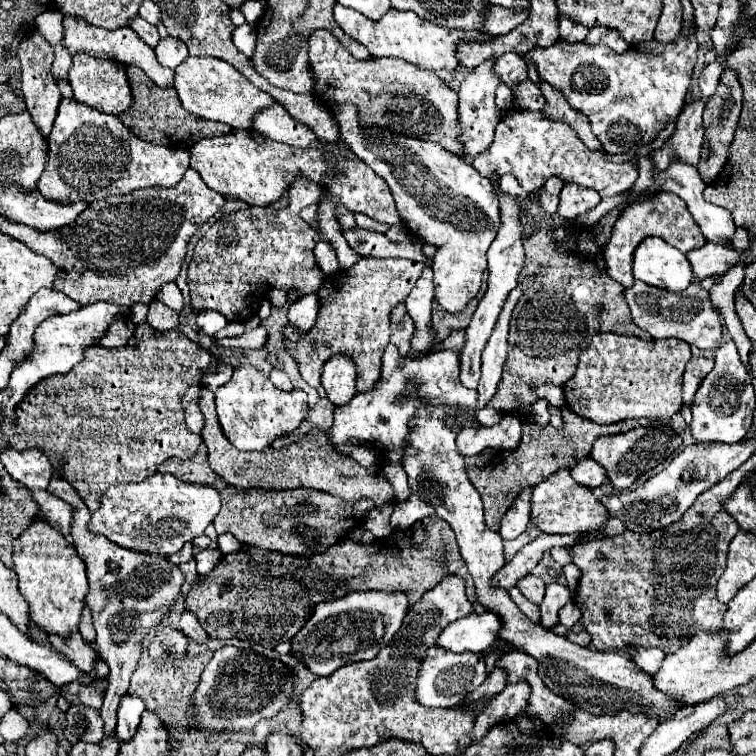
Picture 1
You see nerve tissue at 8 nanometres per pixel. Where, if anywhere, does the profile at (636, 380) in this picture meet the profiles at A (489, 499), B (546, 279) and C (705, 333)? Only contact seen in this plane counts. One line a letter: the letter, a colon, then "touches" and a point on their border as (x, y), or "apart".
A: touches (589, 419)
B: touches (591, 340)
C: touches (674, 337)

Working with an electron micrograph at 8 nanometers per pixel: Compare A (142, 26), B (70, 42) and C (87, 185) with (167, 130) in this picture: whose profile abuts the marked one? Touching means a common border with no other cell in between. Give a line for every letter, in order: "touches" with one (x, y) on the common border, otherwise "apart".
A: apart
B: touches (149, 76)
C: touches (144, 139)

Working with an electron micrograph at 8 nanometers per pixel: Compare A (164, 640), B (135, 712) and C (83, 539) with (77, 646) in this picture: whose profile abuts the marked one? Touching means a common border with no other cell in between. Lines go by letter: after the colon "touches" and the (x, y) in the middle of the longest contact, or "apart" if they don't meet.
A: apart
B: apart
C: touches (95, 649)

